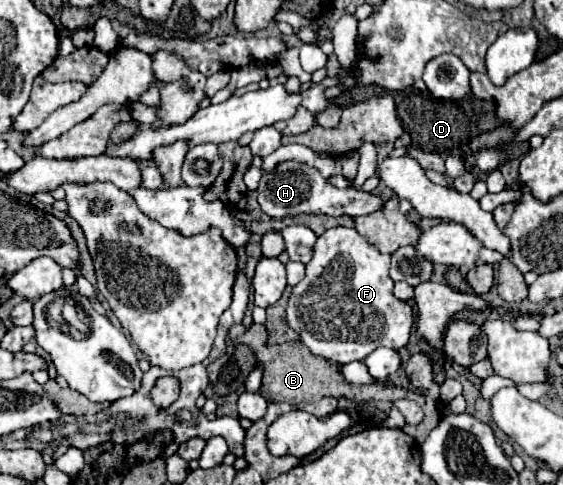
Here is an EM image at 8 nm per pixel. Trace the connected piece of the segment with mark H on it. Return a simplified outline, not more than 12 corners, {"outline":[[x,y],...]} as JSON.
{"outline":[[279,163],[259,205],[269,217],[369,215],[381,193],[337,189],[317,169]]}

